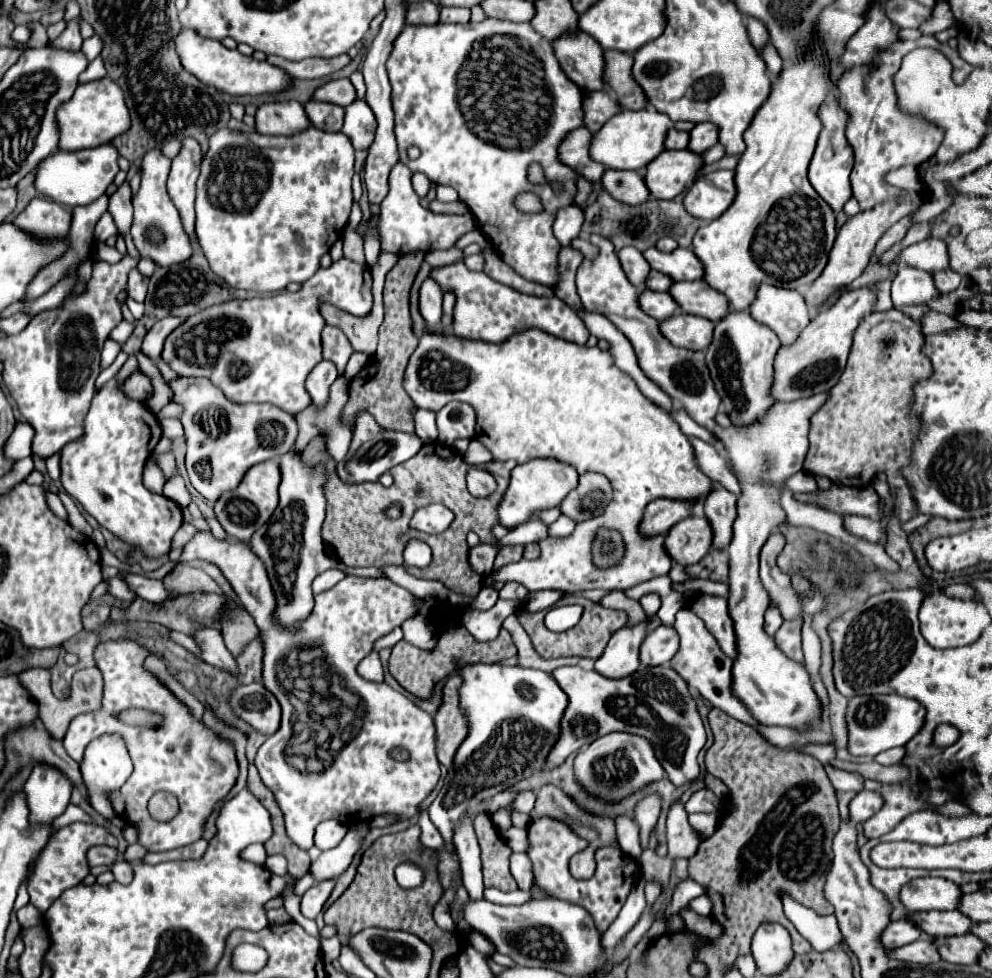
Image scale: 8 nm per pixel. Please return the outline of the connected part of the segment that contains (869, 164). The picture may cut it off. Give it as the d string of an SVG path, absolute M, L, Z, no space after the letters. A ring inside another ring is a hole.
M923 35L915 41L895 41L887 49L883 49L877 55L877 61L871 67L859 69L859 73L863 75L863 85L851 83L855 69L849 69L837 83L839 105L849 115L845 135L847 135L847 141L851 143L851 147L853 147L853 153L855 153L855 165L853 165L853 171L851 171L851 189L853 189L853 197L861 205L861 211L871 209L871 207L875 207L875 205L879 205L887 199L893 199L893 197L907 193L903 189L887 185L883 181L885 173L889 173L889 171L893 171L901 165L907 165L907 163L921 165L927 159L931 159L935 155L937 147L941 145L943 131L933 127L933 125L927 125L927 123L923 123L915 117L901 115L899 107L897 107L895 91L893 91L893 79L891 77L899 71L901 59L917 47L931 47L931 49L941 51L953 65L953 81L955 83L963 83L967 79L967 75L973 71L973 65L963 61L955 49L951 49L945 43L939 43L933 35Z

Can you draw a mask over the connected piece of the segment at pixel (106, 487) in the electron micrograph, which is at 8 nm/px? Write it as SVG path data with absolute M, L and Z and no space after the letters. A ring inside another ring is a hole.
M127 359L123 369L95 393L85 417L85 433L61 451L61 483L101 527L133 549L159 559L169 553L171 539L183 523L183 513L171 499L143 487L143 467L161 437L161 427L145 403L129 399L117 389L117 381L129 377L135 367L135 359Z

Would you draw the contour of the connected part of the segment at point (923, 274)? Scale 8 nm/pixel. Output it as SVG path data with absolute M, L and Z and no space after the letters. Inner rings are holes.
M915 267L897 269L891 285L891 299L895 305L925 305L937 295L939 291L927 271Z

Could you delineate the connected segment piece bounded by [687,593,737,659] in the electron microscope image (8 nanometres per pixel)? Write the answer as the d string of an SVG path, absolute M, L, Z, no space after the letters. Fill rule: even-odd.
M699 593L697 601L687 601L687 607L705 623L705 627L717 639L723 653L735 659L735 631L733 621L727 613L727 599Z

